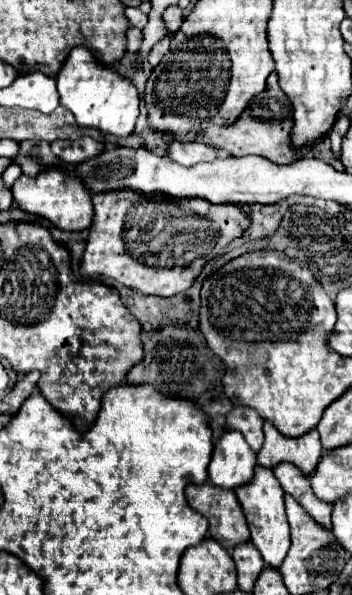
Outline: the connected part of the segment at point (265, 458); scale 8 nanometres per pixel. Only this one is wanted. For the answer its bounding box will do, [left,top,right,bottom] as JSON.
[257,422,323,476]

